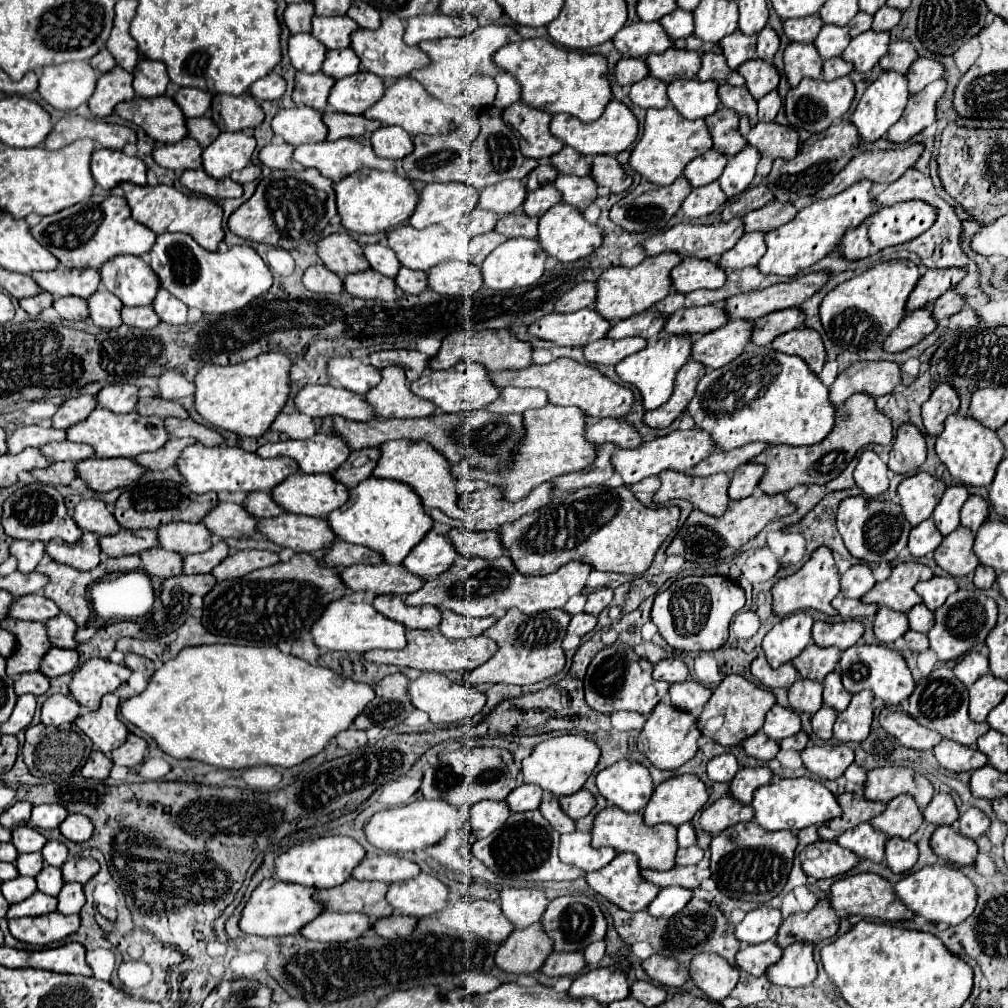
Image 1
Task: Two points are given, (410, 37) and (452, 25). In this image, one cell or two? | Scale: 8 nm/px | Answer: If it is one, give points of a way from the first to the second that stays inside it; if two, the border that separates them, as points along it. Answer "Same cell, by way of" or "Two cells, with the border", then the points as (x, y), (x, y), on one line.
Same cell, by way of (431, 29), (448, 25)

